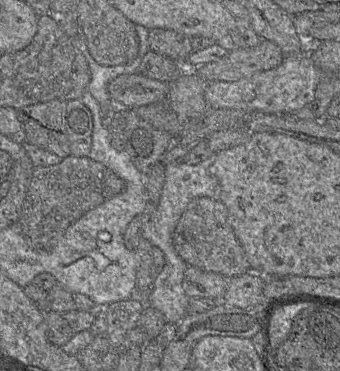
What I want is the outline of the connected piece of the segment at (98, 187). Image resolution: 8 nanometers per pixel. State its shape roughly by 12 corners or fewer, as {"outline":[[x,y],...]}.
{"outline":[[102,163],[34,167],[18,223],[52,250],[82,215],[122,193]]}

